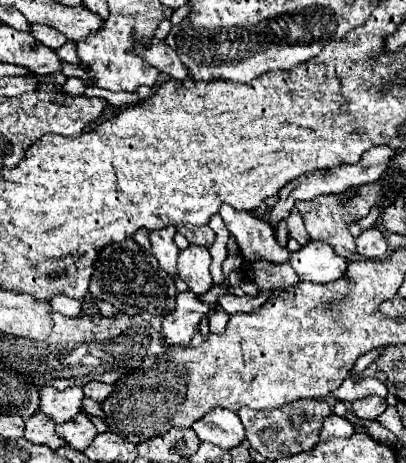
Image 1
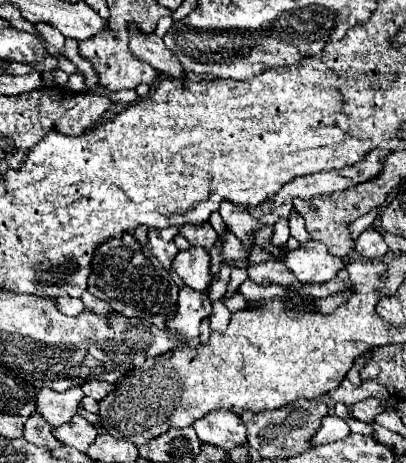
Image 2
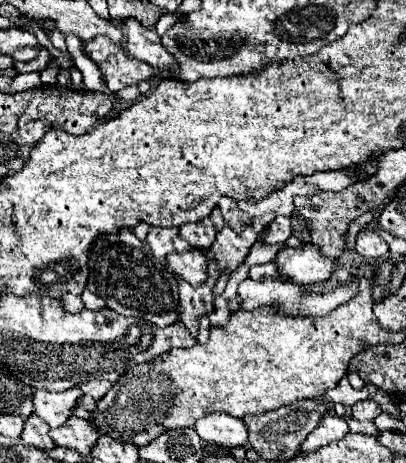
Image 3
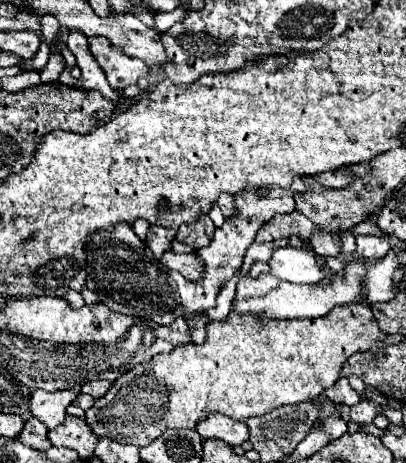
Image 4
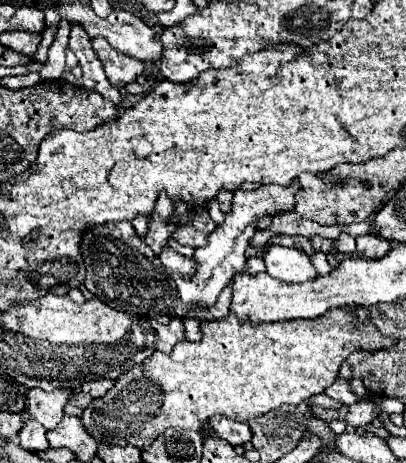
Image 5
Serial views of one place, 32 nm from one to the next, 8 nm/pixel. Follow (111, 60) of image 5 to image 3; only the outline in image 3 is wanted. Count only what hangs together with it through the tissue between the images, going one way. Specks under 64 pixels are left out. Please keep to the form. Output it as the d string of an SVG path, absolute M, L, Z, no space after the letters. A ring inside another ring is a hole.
M96 36L82 42L82 50L92 62L96 62L102 72L102 80L112 92L154 78L150 64L128 56L126 44L114 44L108 36Z

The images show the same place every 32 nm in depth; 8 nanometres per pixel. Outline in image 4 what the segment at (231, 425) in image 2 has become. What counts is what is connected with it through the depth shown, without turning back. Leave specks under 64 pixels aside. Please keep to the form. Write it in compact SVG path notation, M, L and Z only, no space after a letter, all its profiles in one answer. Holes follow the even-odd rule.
M212 414L200 420L196 424L196 432L204 440L222 440L228 446L240 446L242 442L248 440L248 426L238 420L230 420L230 416L224 414Z

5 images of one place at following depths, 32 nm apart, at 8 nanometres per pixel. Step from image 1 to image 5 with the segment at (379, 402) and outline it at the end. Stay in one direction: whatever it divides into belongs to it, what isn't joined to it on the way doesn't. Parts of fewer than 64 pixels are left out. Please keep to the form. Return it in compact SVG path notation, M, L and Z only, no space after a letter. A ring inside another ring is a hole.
M362 400L362 402L354 404L354 406L350 406L346 424L352 424L352 426L368 426L378 414L380 414L378 404L374 404L372 400Z

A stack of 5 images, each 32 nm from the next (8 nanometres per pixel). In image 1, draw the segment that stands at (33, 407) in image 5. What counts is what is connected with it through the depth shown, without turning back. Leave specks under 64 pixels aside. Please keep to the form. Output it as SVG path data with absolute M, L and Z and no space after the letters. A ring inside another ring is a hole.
M46 386L40 390L40 412L50 416L56 424L64 424L82 410L82 398L82 386L72 386L68 390Z

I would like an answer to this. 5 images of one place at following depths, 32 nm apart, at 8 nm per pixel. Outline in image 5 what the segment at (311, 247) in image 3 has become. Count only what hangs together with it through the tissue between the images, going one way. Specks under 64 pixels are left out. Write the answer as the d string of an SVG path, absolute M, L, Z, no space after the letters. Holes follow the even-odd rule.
M270 246L266 250L264 262L266 262L268 274L284 282L304 282L304 280L314 280L316 276L320 276L310 256L304 250Z

